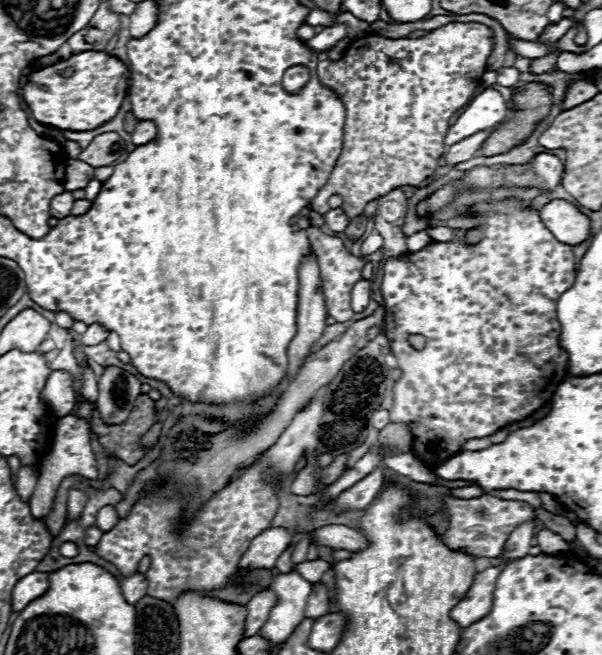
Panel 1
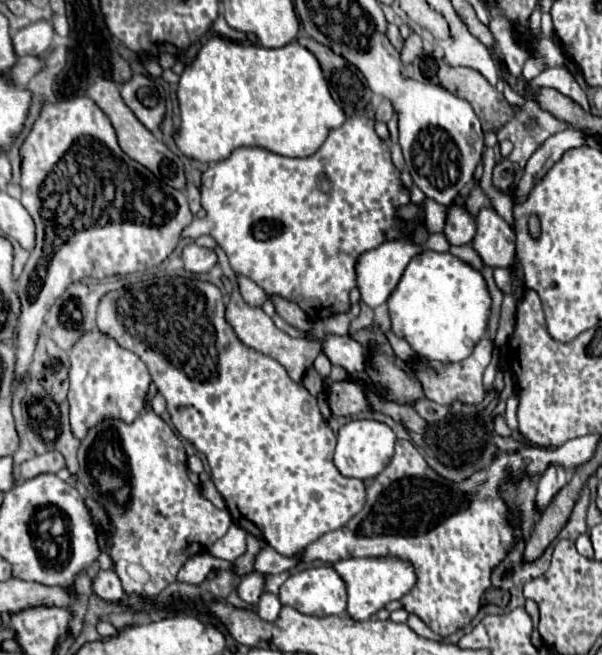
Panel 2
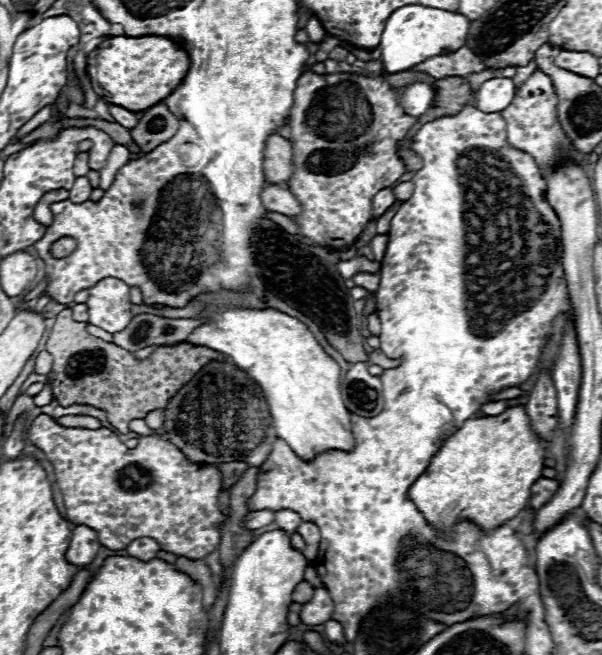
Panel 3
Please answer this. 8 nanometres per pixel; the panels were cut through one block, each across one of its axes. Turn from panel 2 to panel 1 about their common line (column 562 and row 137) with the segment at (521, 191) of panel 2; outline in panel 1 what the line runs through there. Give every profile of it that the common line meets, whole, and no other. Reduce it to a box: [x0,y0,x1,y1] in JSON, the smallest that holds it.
[132,120,156,146]

